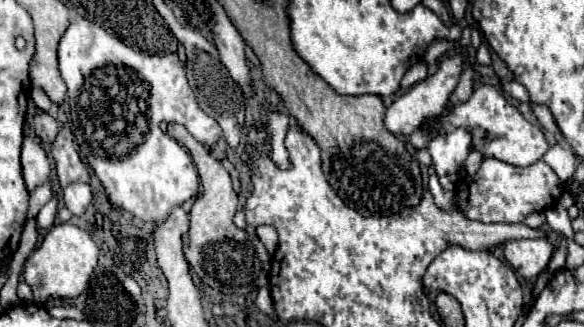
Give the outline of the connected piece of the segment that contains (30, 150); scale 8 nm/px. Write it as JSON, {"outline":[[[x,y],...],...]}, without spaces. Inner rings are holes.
{"outline":[[[32,134],[24,136],[24,144],[22,144],[22,172],[24,172],[26,188],[30,192],[36,186],[48,182],[48,176],[50,176],[48,156],[46,156],[44,148],[40,146],[40,142],[36,140],[36,136],[32,136]]]}

